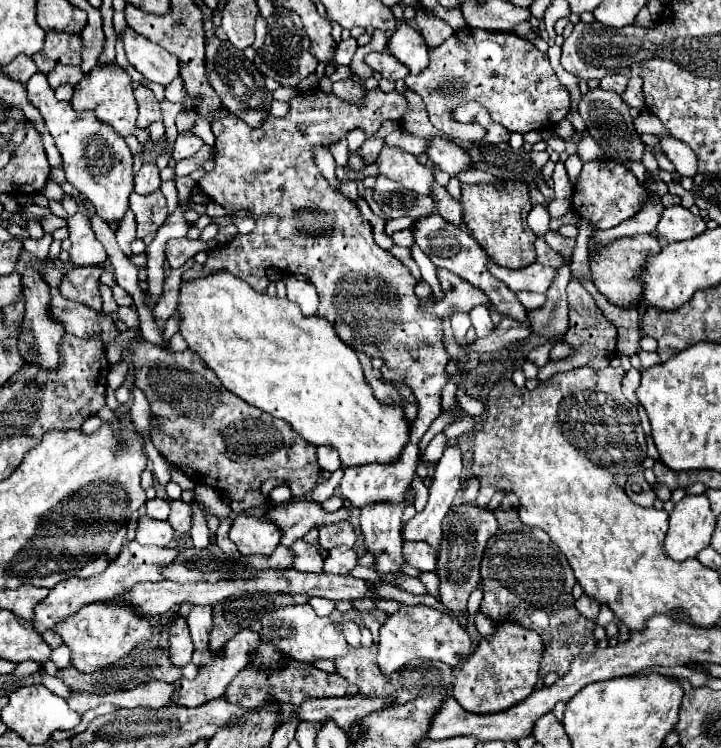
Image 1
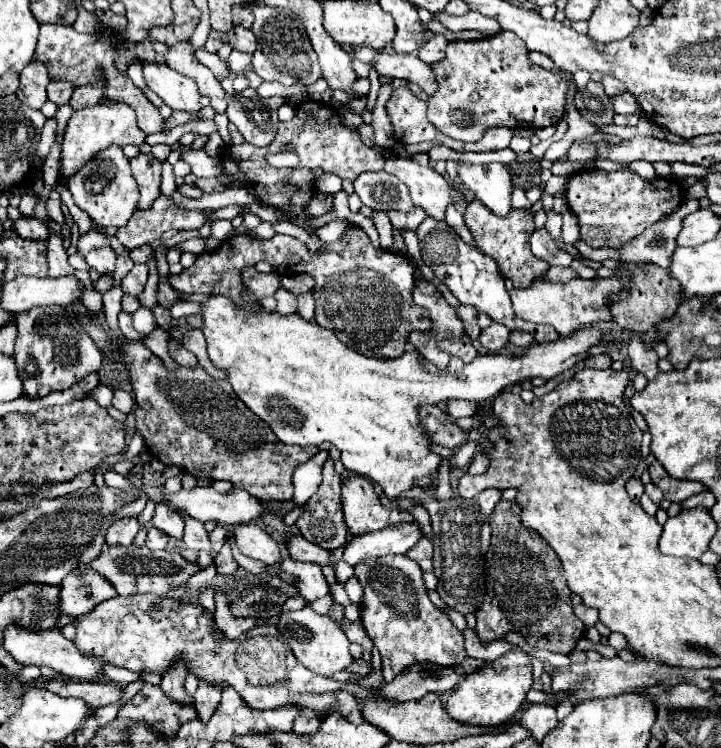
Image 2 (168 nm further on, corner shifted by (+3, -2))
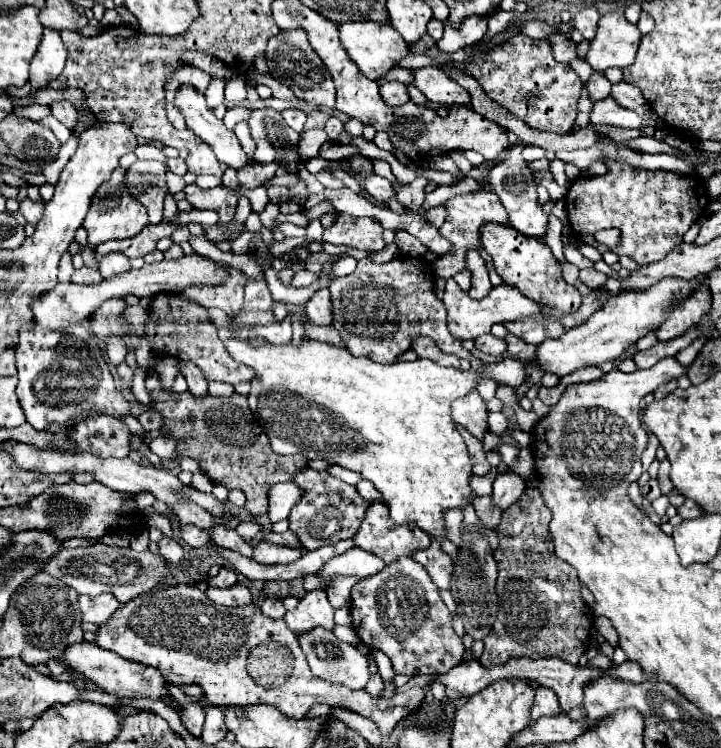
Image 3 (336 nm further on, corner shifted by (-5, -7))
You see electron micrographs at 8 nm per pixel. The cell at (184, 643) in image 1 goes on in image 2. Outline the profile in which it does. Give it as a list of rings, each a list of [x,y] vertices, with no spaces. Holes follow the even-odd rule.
[[[169,668],[169,672],[165,672],[163,678],[161,678],[161,688],[165,690],[165,694],[173,696],[175,700],[183,700],[183,702],[193,700],[183,688],[185,676],[187,676],[185,668]]]

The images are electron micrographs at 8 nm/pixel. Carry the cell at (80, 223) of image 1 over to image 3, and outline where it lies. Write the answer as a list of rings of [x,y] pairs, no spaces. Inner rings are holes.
[[[109,253],[103,257],[101,265],[99,265],[99,271],[103,277],[111,277],[111,275],[117,275],[117,273],[123,273],[123,271],[129,271],[131,265],[129,265],[129,259],[121,253]]]

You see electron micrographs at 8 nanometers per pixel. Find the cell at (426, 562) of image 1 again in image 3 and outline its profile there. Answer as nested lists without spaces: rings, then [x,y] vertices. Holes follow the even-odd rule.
[[[437,539],[431,541],[429,549],[413,553],[413,561],[421,563],[425,567],[425,571],[429,573],[429,577],[433,579],[433,583],[439,589],[449,589],[449,581],[451,581],[451,575],[453,575],[453,561],[441,549],[441,543]]]

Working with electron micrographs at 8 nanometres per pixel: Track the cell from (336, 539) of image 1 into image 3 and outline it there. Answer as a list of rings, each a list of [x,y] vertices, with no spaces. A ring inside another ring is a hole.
[[[305,469],[297,473],[297,477],[293,477],[293,483],[299,485],[299,489],[303,491],[303,497],[291,509],[289,529],[297,535],[305,551],[315,551],[323,545],[333,545],[357,533],[361,521],[365,519],[369,501],[365,501],[353,485],[347,485],[331,477],[327,471],[315,471],[315,469]]]

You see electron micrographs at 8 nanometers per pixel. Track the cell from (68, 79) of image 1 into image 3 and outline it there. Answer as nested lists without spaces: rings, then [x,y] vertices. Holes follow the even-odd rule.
[[[67,101],[53,103],[53,105],[51,105],[51,115],[53,115],[57,121],[61,121],[67,129],[73,129],[75,123],[77,123],[77,111],[75,111],[75,107],[73,107],[71,103],[67,103]]]

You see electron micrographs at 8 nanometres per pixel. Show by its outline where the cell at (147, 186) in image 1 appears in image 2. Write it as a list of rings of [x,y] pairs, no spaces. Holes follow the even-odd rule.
[[[139,154],[131,160],[131,172],[139,184],[139,208],[149,208],[159,196],[161,162],[151,154]]]

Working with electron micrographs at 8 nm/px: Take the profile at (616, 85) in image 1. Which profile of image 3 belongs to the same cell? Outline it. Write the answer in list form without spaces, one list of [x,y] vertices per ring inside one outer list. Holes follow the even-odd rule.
[[[615,83],[613,89],[611,89],[611,97],[625,109],[631,109],[631,111],[637,111],[637,113],[643,113],[647,109],[647,101],[643,99],[641,91],[631,85],[631,83]]]

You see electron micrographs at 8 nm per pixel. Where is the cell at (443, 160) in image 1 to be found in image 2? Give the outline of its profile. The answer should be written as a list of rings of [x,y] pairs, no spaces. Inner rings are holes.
[[[467,162],[457,164],[461,184],[469,188],[477,200],[481,200],[497,216],[507,216],[511,212],[513,182],[505,164],[485,164],[485,166],[475,166]]]

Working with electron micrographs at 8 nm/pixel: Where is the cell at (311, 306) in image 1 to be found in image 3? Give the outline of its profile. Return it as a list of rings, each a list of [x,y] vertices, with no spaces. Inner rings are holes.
[[[319,289],[305,305],[307,317],[317,325],[331,325],[333,323],[333,307],[329,301],[329,289]]]

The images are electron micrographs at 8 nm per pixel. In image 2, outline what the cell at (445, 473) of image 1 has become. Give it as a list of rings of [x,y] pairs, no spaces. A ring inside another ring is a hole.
[[[417,522],[401,524],[397,528],[385,528],[385,532],[369,532],[369,536],[357,536],[345,546],[343,560],[351,566],[357,566],[369,556],[405,554],[421,538],[423,532]]]

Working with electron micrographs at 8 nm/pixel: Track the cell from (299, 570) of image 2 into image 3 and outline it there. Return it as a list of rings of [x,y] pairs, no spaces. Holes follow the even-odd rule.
[[[307,591],[301,599],[295,611],[285,613],[287,627],[297,635],[305,635],[313,631],[315,627],[323,627],[333,631],[333,607],[325,595],[325,591]]]

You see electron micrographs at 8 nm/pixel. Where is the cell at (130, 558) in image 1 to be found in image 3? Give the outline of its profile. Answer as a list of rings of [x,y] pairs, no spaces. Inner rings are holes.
[[[103,593],[97,597],[79,595],[79,605],[83,611],[83,621],[97,623],[97,625],[105,623],[121,607],[121,603],[111,593]]]

